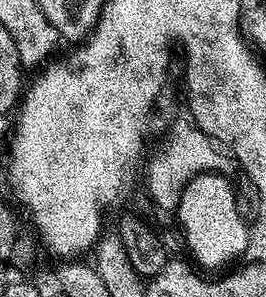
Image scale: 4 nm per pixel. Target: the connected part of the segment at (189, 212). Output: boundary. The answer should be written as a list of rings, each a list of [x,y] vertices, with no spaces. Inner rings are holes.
[[[199,174],[182,190],[175,211],[185,242],[194,258],[207,268],[221,268],[245,256],[249,241],[248,223],[243,220],[237,196],[226,175]]]

